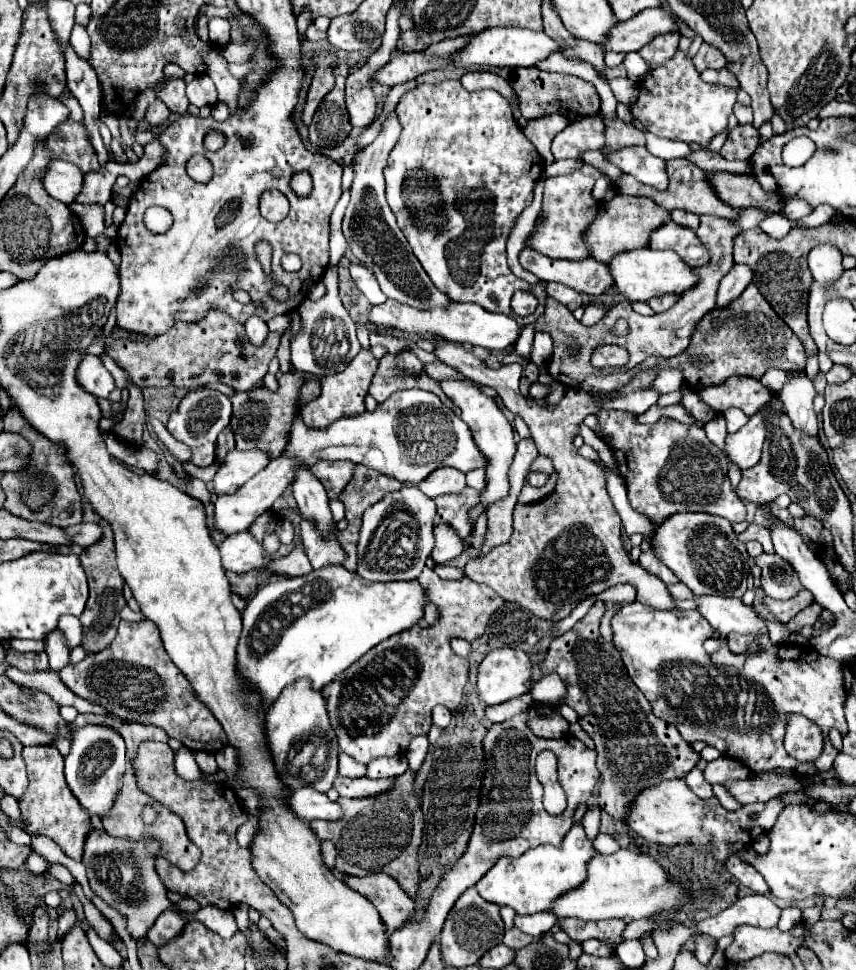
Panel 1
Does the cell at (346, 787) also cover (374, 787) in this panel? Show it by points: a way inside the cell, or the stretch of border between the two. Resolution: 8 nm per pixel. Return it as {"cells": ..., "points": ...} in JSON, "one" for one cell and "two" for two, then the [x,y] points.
{"cells":"one","points":[[358,788]]}

